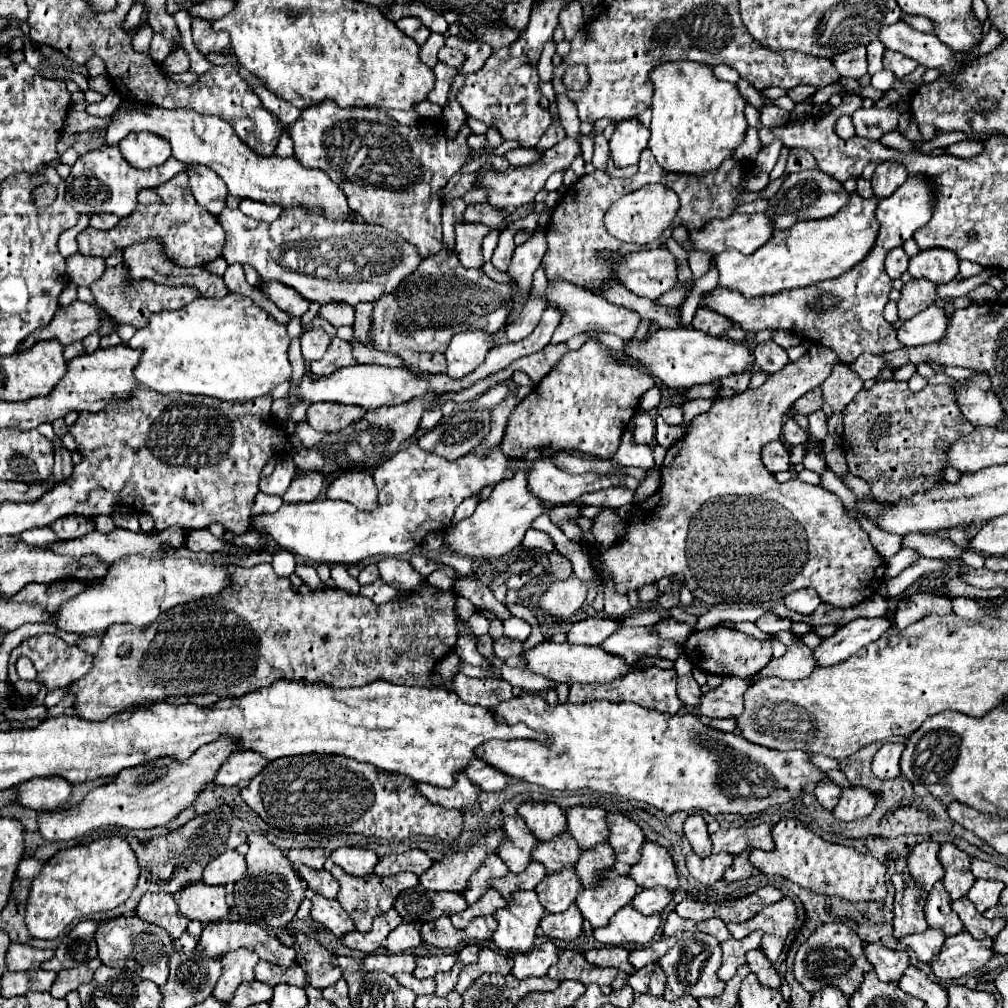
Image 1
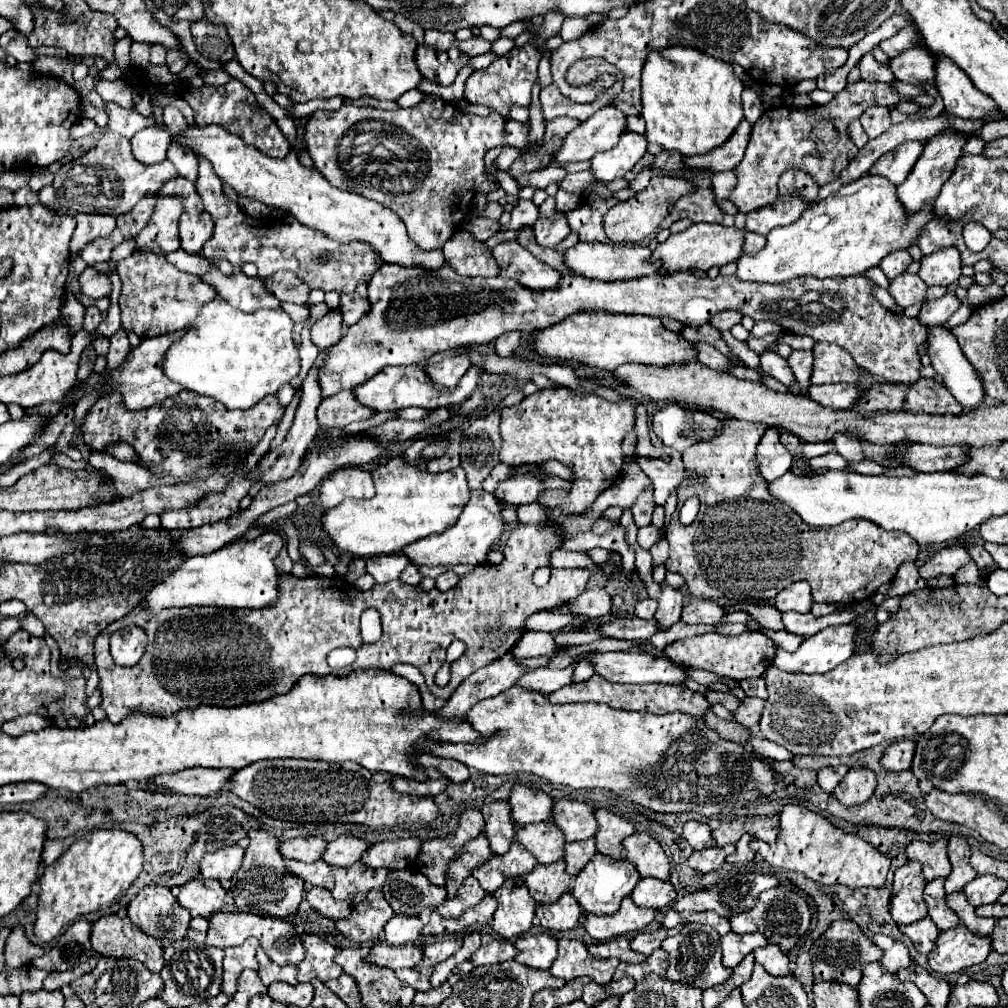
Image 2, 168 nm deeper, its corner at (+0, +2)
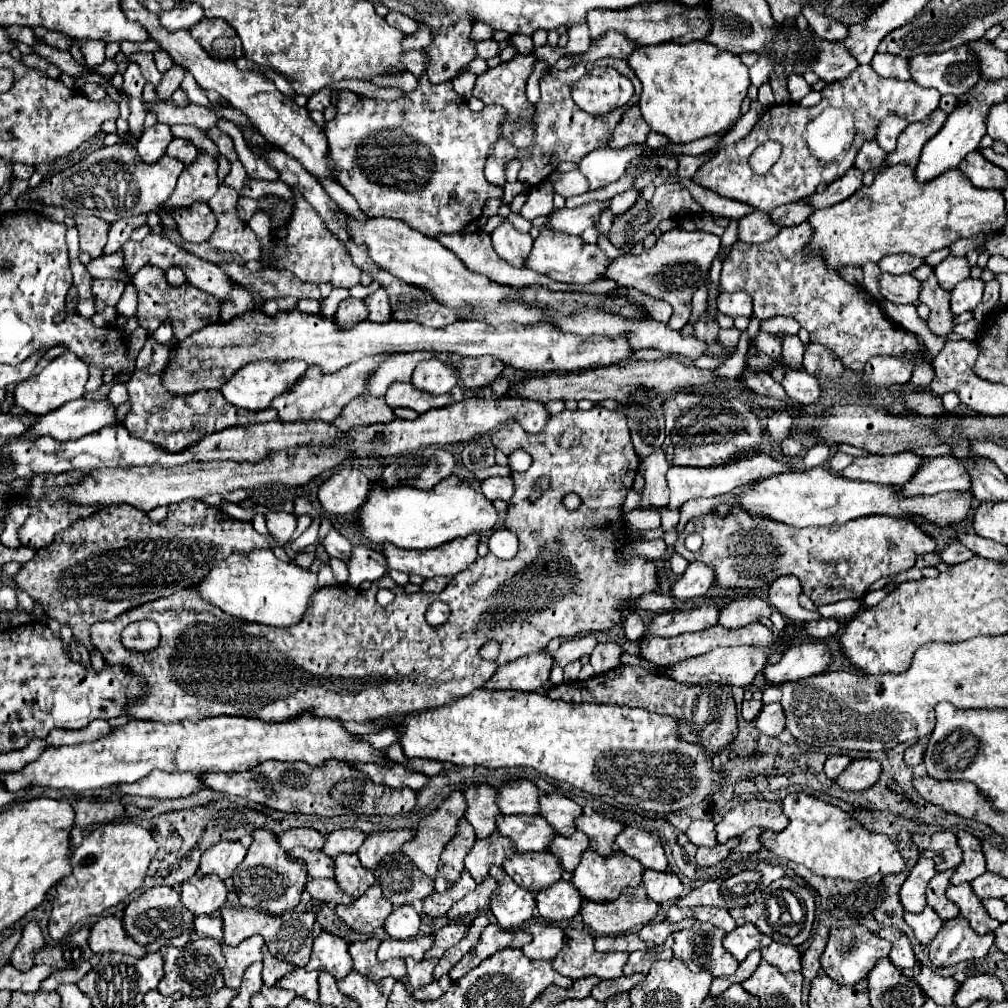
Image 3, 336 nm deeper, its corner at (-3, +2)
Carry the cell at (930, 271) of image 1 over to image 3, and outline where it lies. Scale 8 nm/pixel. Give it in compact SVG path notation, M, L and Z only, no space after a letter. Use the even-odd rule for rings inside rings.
M953 255L935 267L935 275L939 279L939 285L945 291L951 291L959 281L967 279L969 271L971 271L969 261L965 257L953 257Z

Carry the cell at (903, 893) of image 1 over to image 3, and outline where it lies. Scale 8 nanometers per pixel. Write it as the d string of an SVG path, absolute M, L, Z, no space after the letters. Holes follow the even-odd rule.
M921 851L921 857L919 857L917 865L911 869L907 881L903 883L899 895L901 895L901 903L903 903L905 911L919 913L927 905L927 901L925 901L925 887L927 887L929 879L937 875L933 857L935 857L935 853Z

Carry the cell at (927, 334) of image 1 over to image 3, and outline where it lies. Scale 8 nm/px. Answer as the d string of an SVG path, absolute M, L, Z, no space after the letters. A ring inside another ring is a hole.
M965 279L951 291L951 311L953 315L961 315L965 311L973 311L983 297L985 283L981 279Z

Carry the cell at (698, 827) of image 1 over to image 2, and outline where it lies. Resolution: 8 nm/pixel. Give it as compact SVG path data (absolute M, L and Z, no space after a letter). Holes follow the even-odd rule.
M688 821L684 825L684 839L692 845L692 849L700 851L700 849L708 849L714 847L714 839L710 835L710 827L708 823L702 821Z

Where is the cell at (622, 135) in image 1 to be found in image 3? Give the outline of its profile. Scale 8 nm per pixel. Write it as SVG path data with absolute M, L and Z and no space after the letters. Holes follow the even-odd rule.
M629 145L627 149L595 149L587 153L587 157L581 159L579 171L589 183L589 191L597 191L601 187L607 187L609 183L617 181L627 165L643 153L643 147L639 145Z

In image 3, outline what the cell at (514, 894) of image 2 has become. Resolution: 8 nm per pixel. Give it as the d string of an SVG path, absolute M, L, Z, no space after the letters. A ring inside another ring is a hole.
M491 867L491 877L499 883L491 899L491 911L503 929L513 929L531 919L535 909L535 893L521 889L501 867Z

